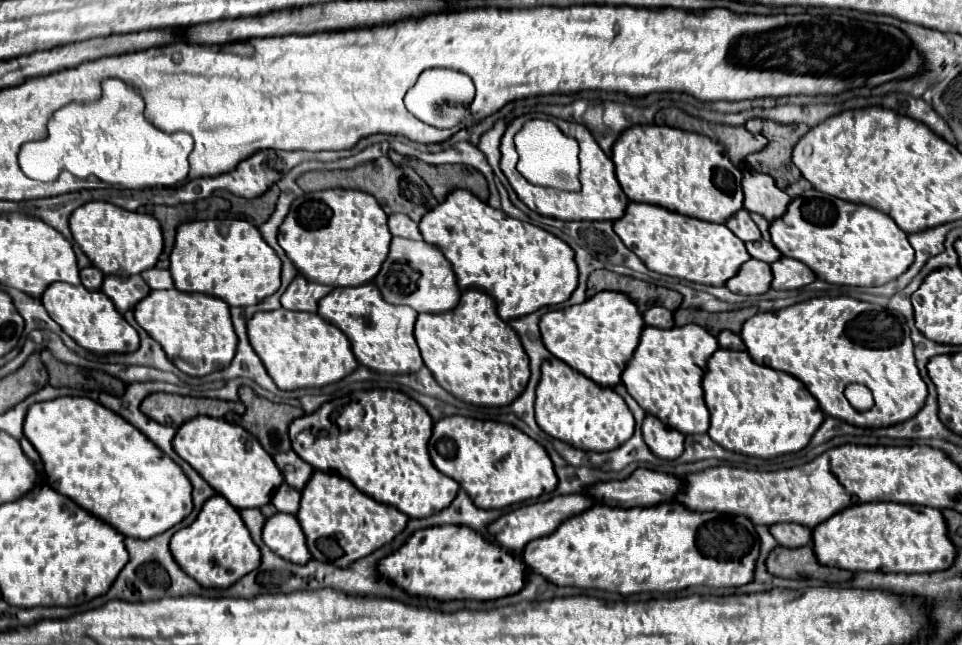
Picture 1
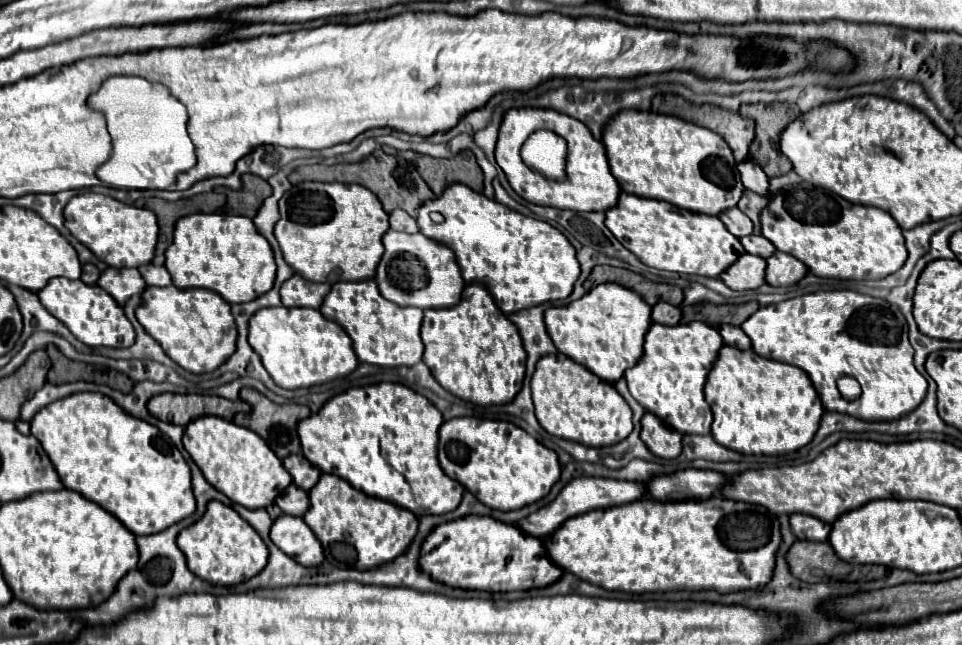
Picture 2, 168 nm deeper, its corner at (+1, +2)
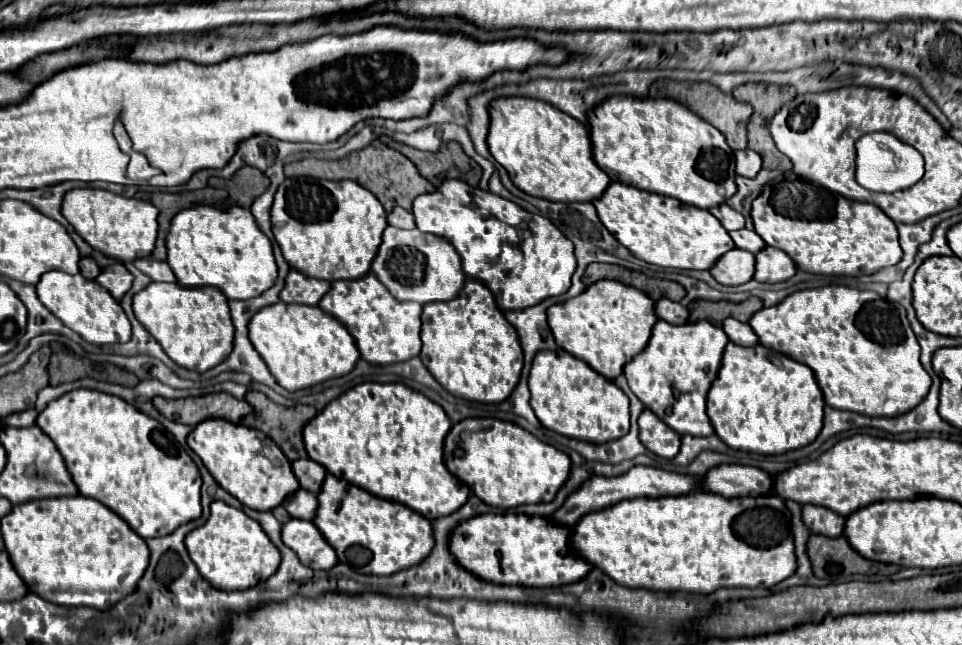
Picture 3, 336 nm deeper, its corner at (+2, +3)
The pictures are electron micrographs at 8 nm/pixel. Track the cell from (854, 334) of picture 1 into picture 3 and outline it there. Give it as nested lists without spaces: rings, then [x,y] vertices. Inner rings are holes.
[[[848,286],[800,290],[786,296],[776,306],[758,310],[752,316],[750,326],[764,346],[810,366],[824,392],[826,404],[838,410],[860,412],[866,416],[898,416],[918,406],[928,394],[930,376],[920,364],[920,346],[906,318],[906,310],[876,292]]]

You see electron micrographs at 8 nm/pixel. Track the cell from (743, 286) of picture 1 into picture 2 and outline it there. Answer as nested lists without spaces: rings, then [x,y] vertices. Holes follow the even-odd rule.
[[[745,253],[727,271],[723,271],[719,279],[735,291],[757,289],[765,283],[765,259]]]

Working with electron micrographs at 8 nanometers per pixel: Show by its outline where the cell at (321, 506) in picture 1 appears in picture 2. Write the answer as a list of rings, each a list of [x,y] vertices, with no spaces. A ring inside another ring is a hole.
[[[323,473],[319,477],[319,483],[309,491],[309,509],[303,515],[303,521],[311,527],[315,537],[321,541],[327,561],[331,561],[333,565],[345,567],[345,569],[359,569],[359,571],[365,571],[365,569],[377,567],[379,563],[395,559],[397,555],[401,555],[407,549],[407,545],[411,543],[411,539],[417,533],[417,517],[411,511],[397,507],[389,501],[365,495],[365,493],[353,489],[345,479],[339,479],[335,475],[327,475],[327,473]]]

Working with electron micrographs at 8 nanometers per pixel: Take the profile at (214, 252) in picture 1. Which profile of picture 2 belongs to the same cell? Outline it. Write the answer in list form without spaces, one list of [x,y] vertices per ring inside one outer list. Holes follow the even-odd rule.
[[[195,213],[175,223],[173,243],[165,251],[165,267],[179,289],[211,289],[227,303],[253,301],[271,291],[275,283],[275,257],[269,241],[259,235],[253,221],[241,215]]]

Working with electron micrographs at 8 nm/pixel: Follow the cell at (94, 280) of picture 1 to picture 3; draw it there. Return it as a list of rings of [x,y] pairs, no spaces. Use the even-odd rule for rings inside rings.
[[[80,258],[80,274],[88,280],[94,280],[100,274],[100,268],[94,258]]]

